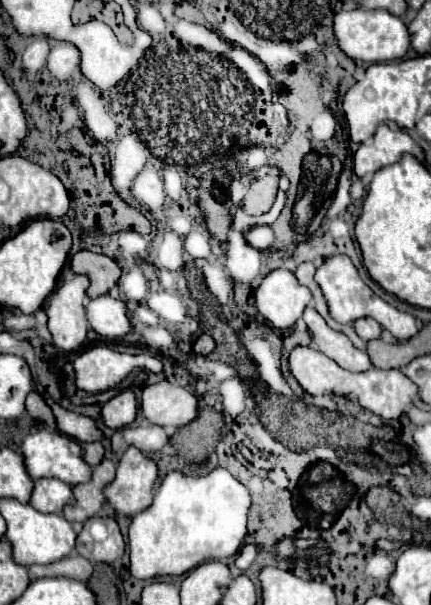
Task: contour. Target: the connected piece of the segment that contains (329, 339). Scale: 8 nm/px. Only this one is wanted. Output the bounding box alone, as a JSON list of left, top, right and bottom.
[303,304,373,372]

